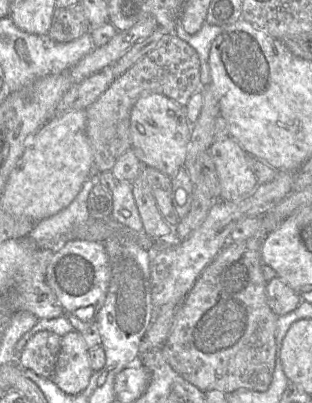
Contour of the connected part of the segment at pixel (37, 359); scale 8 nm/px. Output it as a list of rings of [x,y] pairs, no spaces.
[[[51,331],[36,333],[26,343],[16,364],[39,376],[52,378],[61,350],[61,339],[61,336]]]

